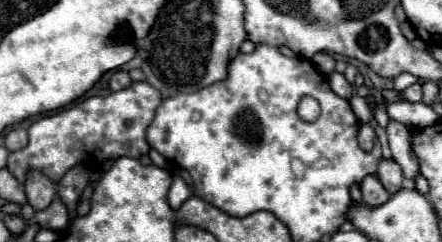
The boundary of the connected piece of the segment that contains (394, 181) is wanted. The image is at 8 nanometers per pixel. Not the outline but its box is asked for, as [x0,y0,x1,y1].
[379,160,403,194]

